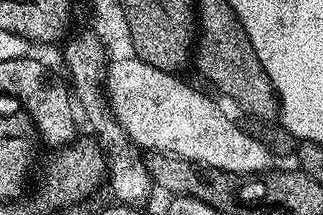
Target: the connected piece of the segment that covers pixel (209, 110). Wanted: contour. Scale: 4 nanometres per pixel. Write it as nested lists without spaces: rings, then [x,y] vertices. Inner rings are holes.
[[[127,55],[121,61],[116,61],[106,69],[106,92],[112,112],[116,114],[122,127],[134,144],[141,151],[162,157],[176,157],[179,161],[188,161],[197,167],[217,169],[223,173],[238,173],[241,175],[263,175],[273,168],[272,152],[258,139],[248,134],[247,128],[235,125],[210,98],[169,75],[165,70],[150,67],[135,55]]]

